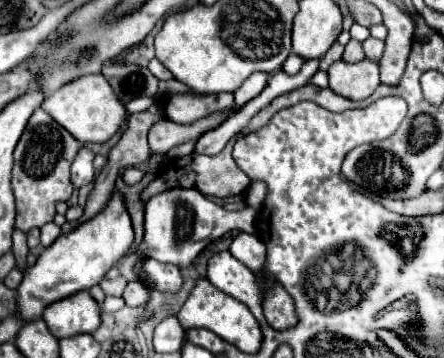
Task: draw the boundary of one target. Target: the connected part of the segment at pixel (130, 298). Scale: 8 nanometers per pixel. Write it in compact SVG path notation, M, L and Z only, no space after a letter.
M131 282L131 284L127 284L123 298L125 298L127 306L133 306L133 308L145 306L149 302L149 290L141 282Z

